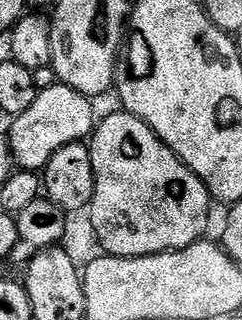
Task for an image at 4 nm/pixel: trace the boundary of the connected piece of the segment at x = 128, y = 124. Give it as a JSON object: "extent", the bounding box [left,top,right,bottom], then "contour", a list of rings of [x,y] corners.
{"extent":[89,109,213,259],"contour":[[[116,109],[112,115],[98,120],[89,146],[95,174],[95,196],[90,209],[106,254],[122,255],[125,259],[160,255],[163,251],[185,249],[206,236],[203,234],[207,231],[213,204],[211,192],[145,121],[128,111]]]}

